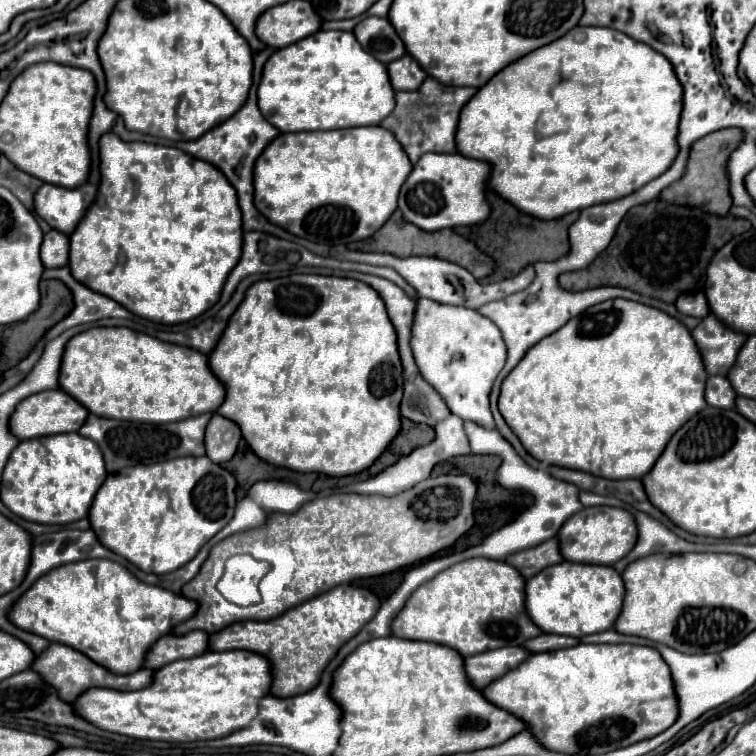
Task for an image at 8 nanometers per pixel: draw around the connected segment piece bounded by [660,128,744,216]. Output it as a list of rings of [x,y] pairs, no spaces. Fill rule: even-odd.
[[[726,128],[726,130],[718,130],[718,132],[712,132],[704,138],[700,138],[690,150],[686,174],[678,182],[668,186],[660,194],[660,198],[674,202],[674,204],[686,204],[686,206],[702,208],[702,210],[718,214],[718,216],[726,216],[732,208],[730,178],[728,178],[726,164],[728,164],[730,154],[742,144],[742,140],[744,140],[744,132],[740,128]]]

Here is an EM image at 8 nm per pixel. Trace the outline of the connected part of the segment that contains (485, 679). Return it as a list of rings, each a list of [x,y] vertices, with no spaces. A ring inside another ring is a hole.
[[[524,646],[496,648],[492,652],[482,652],[466,658],[466,674],[474,688],[484,690],[488,684],[498,680],[506,672],[514,670],[518,664],[522,664],[530,656],[532,652],[526,650]]]

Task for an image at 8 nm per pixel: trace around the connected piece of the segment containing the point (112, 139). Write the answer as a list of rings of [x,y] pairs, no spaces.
[[[104,134],[100,138],[100,192],[96,196],[96,204],[88,210],[88,216],[80,222],[80,228],[76,228],[76,232],[72,234],[68,266],[72,268],[72,274],[78,276],[76,280],[80,280],[82,284],[90,286],[96,292],[104,292],[104,296],[116,300],[118,304],[124,304],[124,308],[128,308],[130,312],[162,324],[180,324],[204,314],[220,300],[224,280],[228,280],[232,268],[240,260],[242,234],[244,230],[242,230],[242,216],[236,200],[236,190],[232,188],[232,184],[228,184],[228,178],[222,176],[222,172],[216,166],[204,160],[196,160],[194,156],[188,156],[178,148],[146,144],[146,142],[124,142],[116,134]]]

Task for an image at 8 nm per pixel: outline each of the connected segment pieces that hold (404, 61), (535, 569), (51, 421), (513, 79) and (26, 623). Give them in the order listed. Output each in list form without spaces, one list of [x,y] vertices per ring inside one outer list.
[[[406,54],[400,60],[394,60],[392,64],[388,64],[388,74],[390,74],[392,88],[396,92],[398,90],[416,90],[416,88],[420,88],[420,84],[428,76],[410,54]]]
[[[550,538],[534,548],[528,548],[528,550],[522,550],[522,552],[516,552],[516,554],[510,554],[506,558],[508,564],[512,564],[516,570],[520,570],[520,574],[528,580],[532,576],[536,576],[540,570],[552,566],[552,564],[558,564],[562,562],[564,556],[560,552],[560,544],[558,544],[558,538]]]
[[[56,388],[56,390],[44,390],[38,394],[28,396],[26,400],[22,400],[18,406],[18,410],[12,414],[10,420],[10,428],[12,434],[16,434],[20,440],[26,438],[38,438],[38,436],[48,436],[48,434],[64,434],[64,432],[78,432],[80,424],[84,424],[88,410],[74,400],[72,396],[68,396],[64,390]]]
[[[576,26],[568,36],[554,40],[552,44],[540,48],[540,52],[532,52],[532,56],[524,56],[524,60],[512,62],[504,72],[498,72],[484,88],[476,92],[476,96],[464,106],[460,114],[460,128],[456,134],[456,142],[460,144],[458,152],[468,158],[486,160],[492,164],[492,176],[488,186],[494,188],[502,198],[512,202],[518,210],[542,218],[552,220],[560,218],[574,210],[584,210],[594,204],[604,204],[612,200],[620,200],[628,196],[628,192],[640,190],[656,176],[662,176],[678,156],[678,128],[680,128],[680,114],[682,114],[682,84],[678,76],[674,76],[674,68],[666,56],[656,52],[654,48],[646,46],[644,42],[636,42],[634,38],[626,36],[624,32],[612,28],[586,28]]]
[[[82,560],[44,574],[12,606],[10,620],[26,632],[44,636],[84,652],[110,672],[132,674],[144,666],[152,644],[174,626],[190,620],[198,604],[160,586],[140,582],[122,564],[112,560]]]

